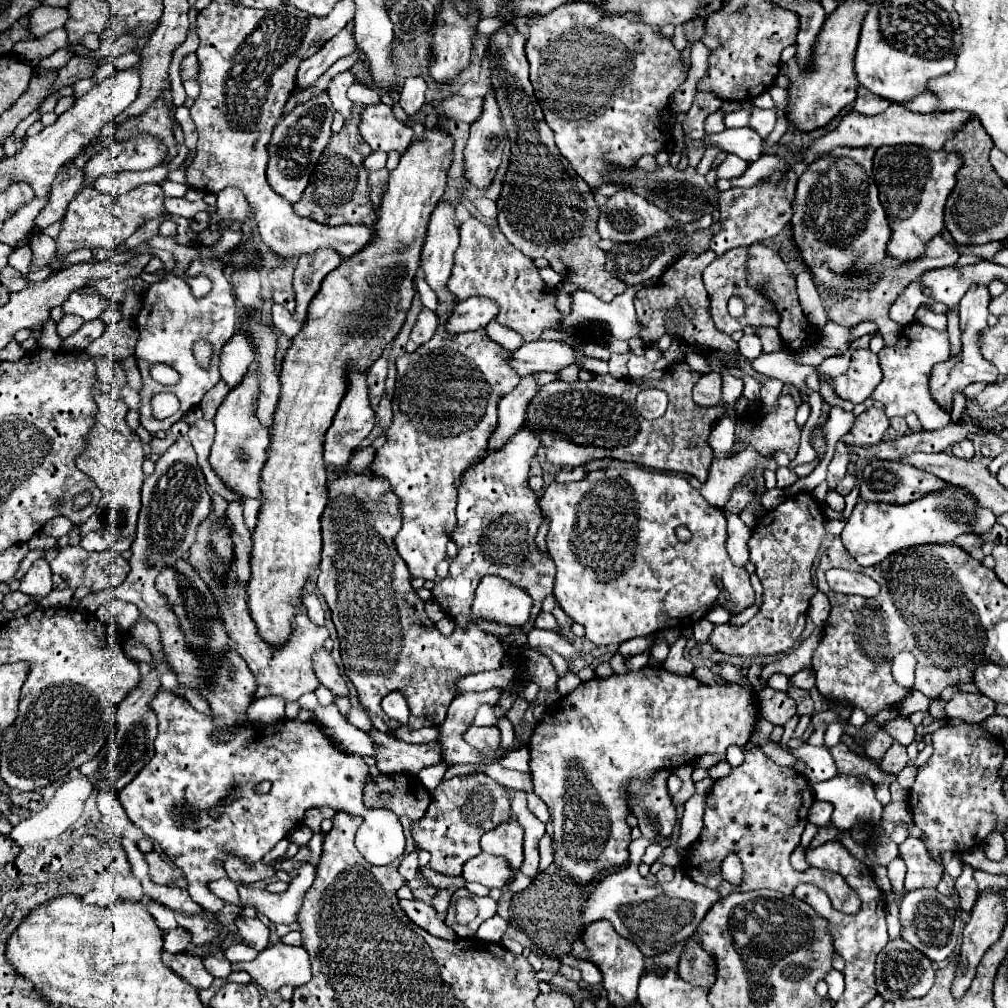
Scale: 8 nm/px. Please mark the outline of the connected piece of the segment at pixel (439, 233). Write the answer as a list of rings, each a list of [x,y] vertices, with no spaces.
[[[439,201],[435,211],[431,213],[431,221],[427,227],[427,237],[425,237],[425,245],[423,245],[423,253],[421,253],[421,269],[425,271],[425,279],[439,297],[439,307],[437,307],[439,321],[445,321],[445,313],[449,313],[449,309],[453,309],[453,305],[455,305],[453,297],[449,297],[449,293],[445,293],[445,281],[449,279],[449,273],[453,267],[453,253],[455,253],[457,245],[459,245],[459,227],[455,225],[455,205],[449,201]]]

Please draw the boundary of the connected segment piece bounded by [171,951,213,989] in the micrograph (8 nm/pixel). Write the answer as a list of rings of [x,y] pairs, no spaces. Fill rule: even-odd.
[[[179,953],[175,963],[171,965],[171,969],[185,977],[185,981],[189,981],[195,989],[207,989],[211,983],[213,983],[213,975],[205,969],[203,961],[195,955],[189,955],[189,953]]]

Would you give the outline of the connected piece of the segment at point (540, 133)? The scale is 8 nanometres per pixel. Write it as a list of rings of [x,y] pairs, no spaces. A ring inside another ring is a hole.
[[[497,29],[489,37],[489,79],[497,89],[503,125],[509,133],[511,161],[497,199],[497,225],[523,255],[529,259],[543,257],[561,279],[567,279],[581,289],[609,303],[625,291],[625,283],[605,269],[607,255],[599,249],[597,217],[593,189],[577,175],[571,163],[561,157],[553,141],[553,131],[545,123],[541,105],[529,81],[529,61],[525,57],[525,37],[515,29]]]

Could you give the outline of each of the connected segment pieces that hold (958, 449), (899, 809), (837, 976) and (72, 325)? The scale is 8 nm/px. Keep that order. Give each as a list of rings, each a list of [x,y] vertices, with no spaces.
[[[963,439],[963,441],[959,441],[959,443],[955,443],[953,447],[951,447],[951,451],[953,451],[953,455],[955,457],[959,457],[959,459],[973,459],[973,455],[975,455],[975,449],[973,449],[973,443],[969,441],[969,439]]]
[[[891,801],[889,805],[885,805],[883,809],[883,819],[885,821],[905,821],[905,823],[913,823],[913,817],[909,817],[909,807],[901,801]]]
[[[833,969],[833,973],[829,973],[829,975],[825,977],[825,981],[827,981],[827,985],[829,985],[829,999],[831,999],[831,1001],[837,1001],[837,999],[843,995],[843,991],[845,991],[843,973]]]
[[[63,315],[63,319],[57,323],[57,333],[61,339],[69,337],[71,333],[75,333],[81,327],[81,319],[77,315]]]

